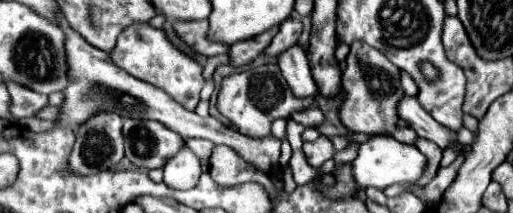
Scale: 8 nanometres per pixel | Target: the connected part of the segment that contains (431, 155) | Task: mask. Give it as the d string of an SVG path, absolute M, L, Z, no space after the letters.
M419 138L415 146L427 156L427 172L423 172L423 180L417 182L417 186L425 186L437 174L437 168L439 168L439 162L441 162L441 148L437 144L425 140L425 138Z

